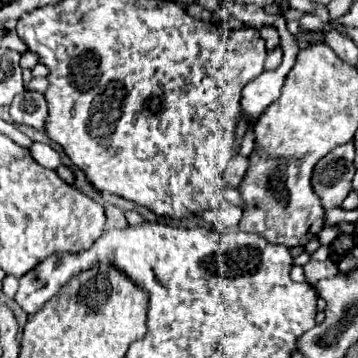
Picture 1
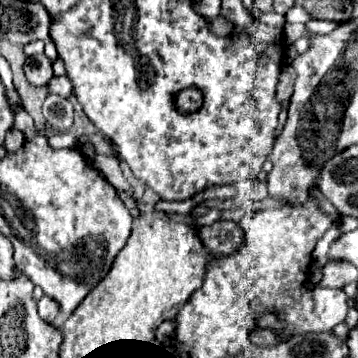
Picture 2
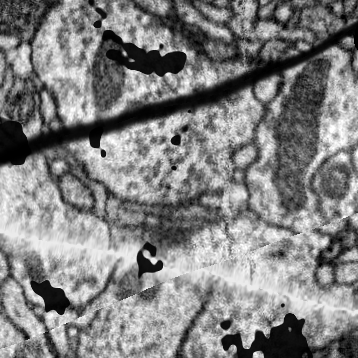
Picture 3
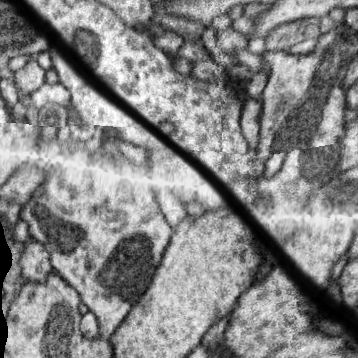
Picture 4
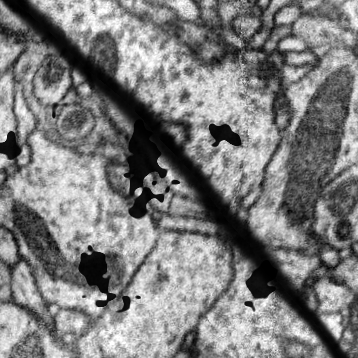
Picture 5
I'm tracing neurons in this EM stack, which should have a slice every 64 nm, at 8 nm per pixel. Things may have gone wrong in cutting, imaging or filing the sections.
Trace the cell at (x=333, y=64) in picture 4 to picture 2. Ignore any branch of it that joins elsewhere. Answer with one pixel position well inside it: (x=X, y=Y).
(x=337, y=104)

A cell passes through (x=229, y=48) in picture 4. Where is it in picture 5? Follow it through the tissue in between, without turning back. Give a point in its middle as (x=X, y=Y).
(x=246, y=26)

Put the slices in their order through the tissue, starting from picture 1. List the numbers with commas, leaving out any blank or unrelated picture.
1, 3, 5, 2, 4

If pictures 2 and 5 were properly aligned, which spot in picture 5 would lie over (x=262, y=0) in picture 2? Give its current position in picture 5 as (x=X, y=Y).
(x=245, y=30)

